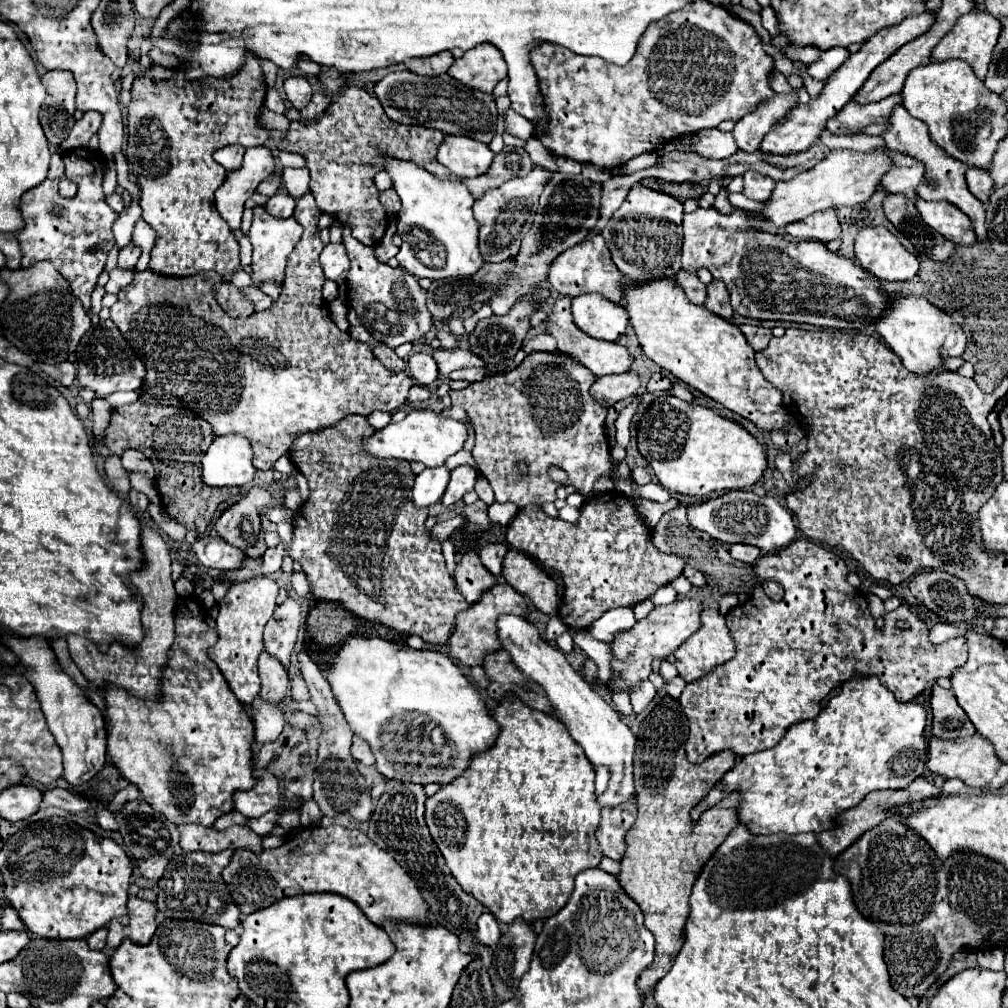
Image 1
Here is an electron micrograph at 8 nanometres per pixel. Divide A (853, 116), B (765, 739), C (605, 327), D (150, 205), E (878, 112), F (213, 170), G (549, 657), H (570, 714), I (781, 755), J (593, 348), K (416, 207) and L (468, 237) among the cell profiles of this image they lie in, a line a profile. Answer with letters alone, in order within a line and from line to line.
A E
B
C
D F
G H
I
J
K L

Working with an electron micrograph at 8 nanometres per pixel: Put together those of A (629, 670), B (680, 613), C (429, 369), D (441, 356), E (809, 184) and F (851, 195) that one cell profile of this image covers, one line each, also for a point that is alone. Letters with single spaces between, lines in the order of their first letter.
A B
C
D
E F

